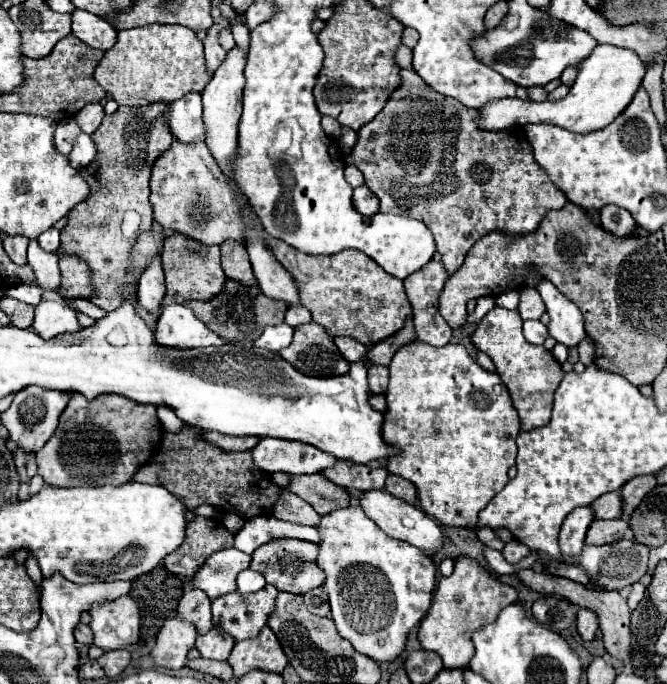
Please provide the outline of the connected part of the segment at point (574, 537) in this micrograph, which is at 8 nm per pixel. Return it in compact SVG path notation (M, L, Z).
M590 505L574 509L564 519L562 531L560 531L560 549L566 555L566 559L570 555L578 555L580 553L580 549L584 545L586 531L588 531L592 519L594 519L594 511L590 511Z

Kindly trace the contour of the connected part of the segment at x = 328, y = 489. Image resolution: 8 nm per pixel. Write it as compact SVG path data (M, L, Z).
M320 473L314 475L290 475L288 491L300 495L306 503L314 507L316 513L326 515L338 507L348 507L350 499L346 491L334 483L330 483Z

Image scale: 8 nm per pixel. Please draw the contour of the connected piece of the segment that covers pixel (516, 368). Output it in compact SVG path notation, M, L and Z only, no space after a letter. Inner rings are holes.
M494 307L492 311L488 311L472 333L472 343L478 351L484 351L494 361L496 371L508 387L512 403L520 415L522 429L546 425L552 415L552 397L558 383L562 381L564 371L560 369L560 363L554 359L554 355L544 349L544 345L532 345L524 339L522 319L518 311L502 307Z

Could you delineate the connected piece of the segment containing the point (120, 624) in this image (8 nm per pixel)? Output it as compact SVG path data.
M122 595L114 601L106 601L106 603L98 603L94 607L90 607L90 629L94 633L94 645L104 649L104 651L112 651L112 649L124 649L128 645L134 645L138 641L140 635L140 607L138 601L132 595Z

